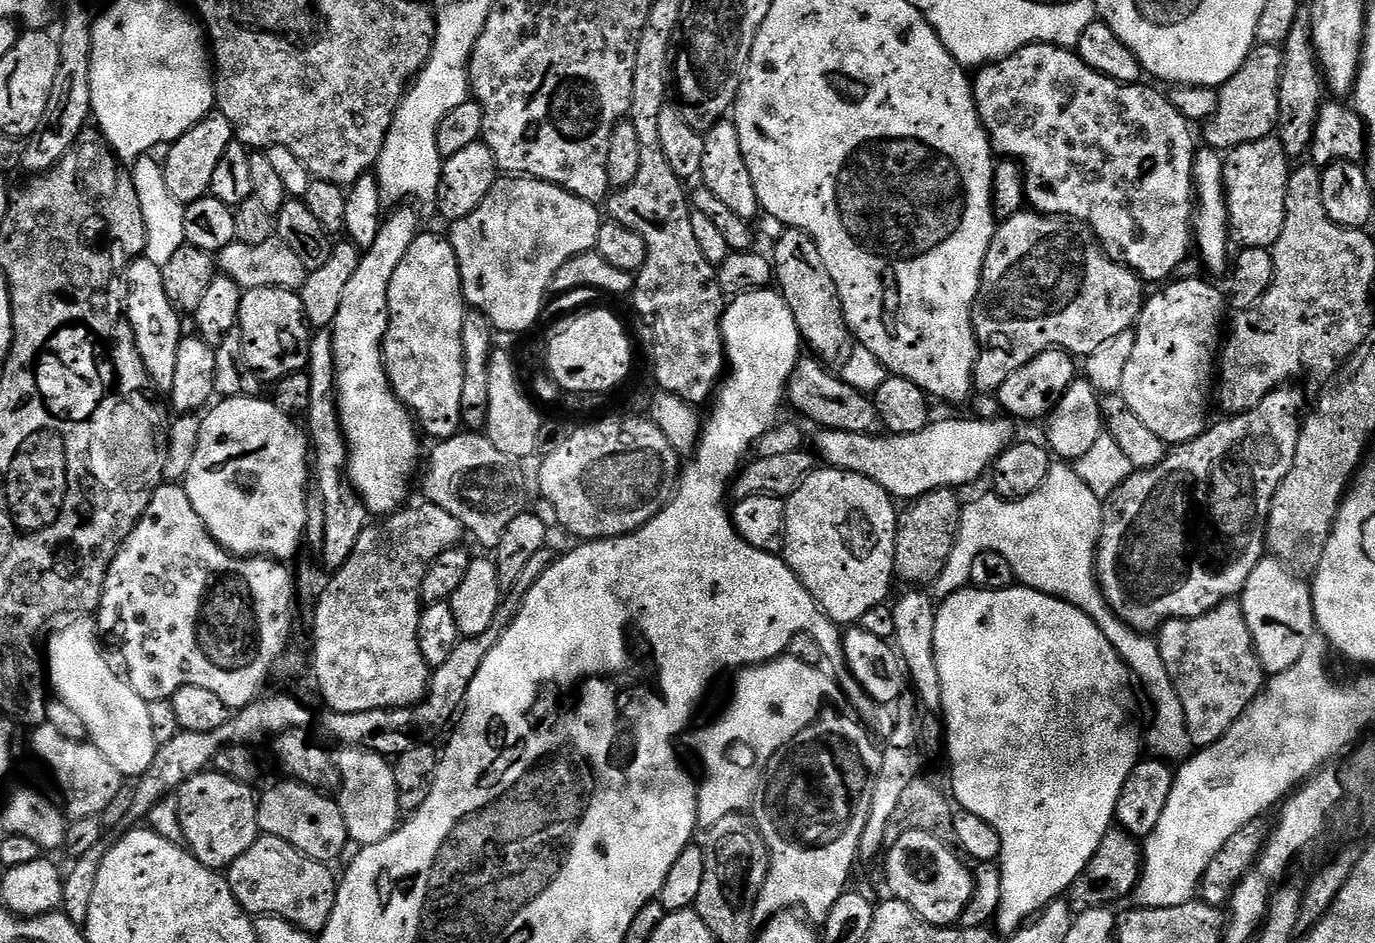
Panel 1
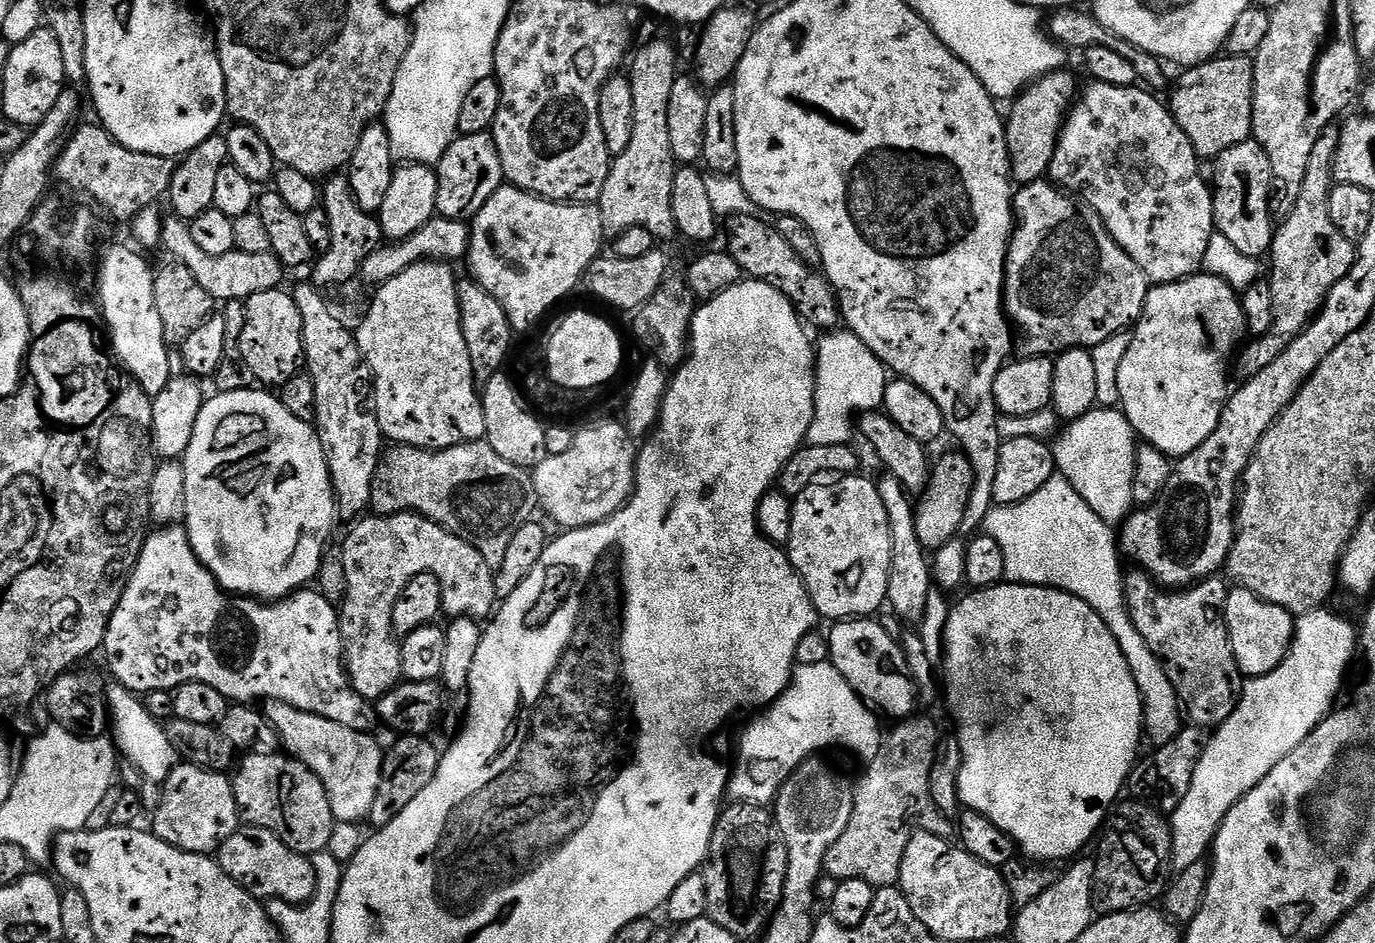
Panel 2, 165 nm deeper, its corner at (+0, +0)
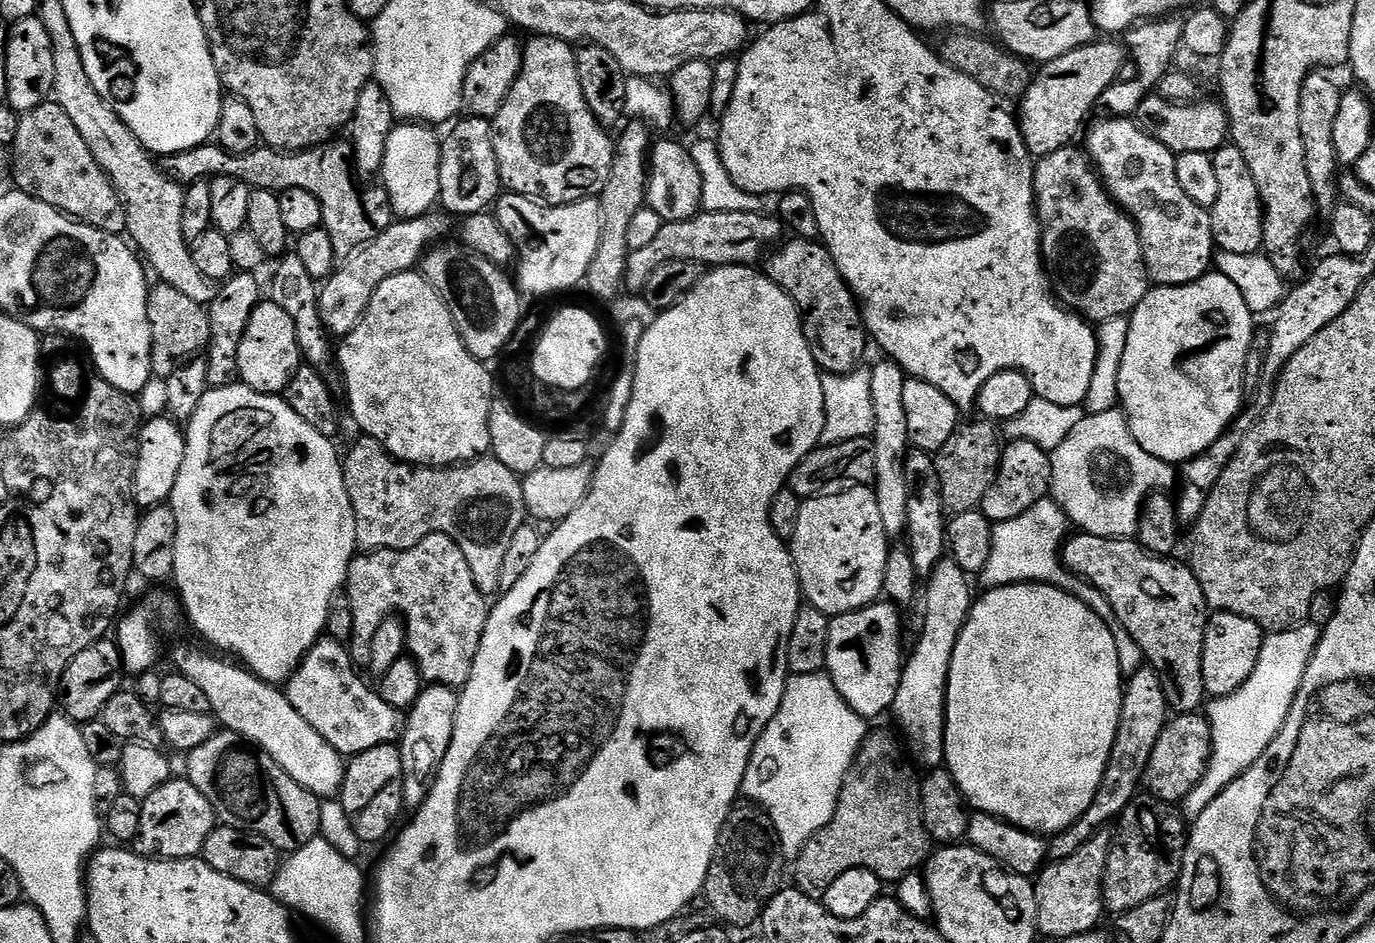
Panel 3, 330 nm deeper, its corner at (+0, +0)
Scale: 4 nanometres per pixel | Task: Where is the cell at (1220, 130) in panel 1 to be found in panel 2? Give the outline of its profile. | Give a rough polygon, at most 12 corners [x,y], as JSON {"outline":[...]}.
{"outline":[[1252,56],[1191,65],[1172,116],[1197,157],[1252,139]]}

